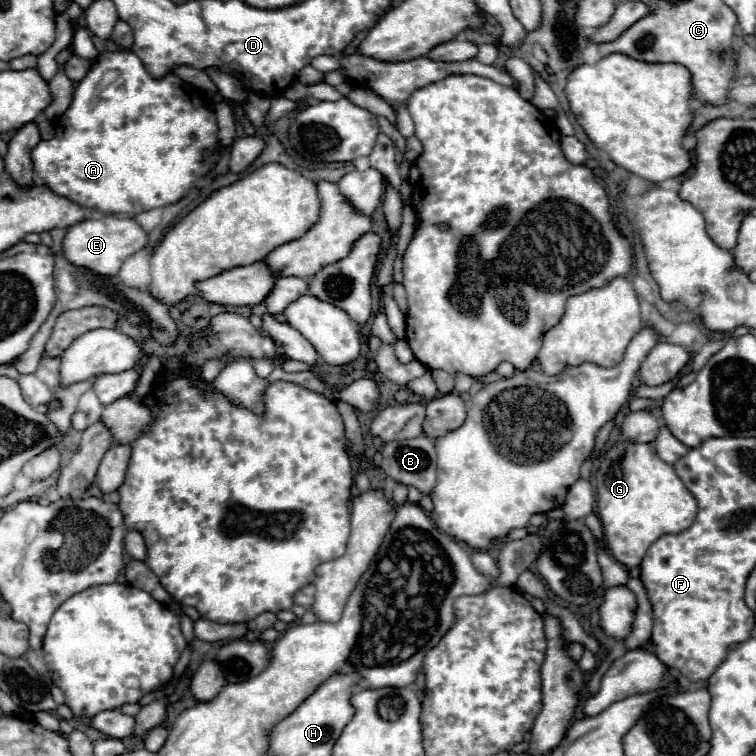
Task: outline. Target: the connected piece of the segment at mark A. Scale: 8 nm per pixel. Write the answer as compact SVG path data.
M118 50L118 52L102 52L96 60L96 64L92 66L92 70L78 82L76 90L74 90L74 100L68 106L68 110L60 116L60 128L56 130L52 140L44 140L40 142L34 150L32 150L32 162L34 162L34 172L42 178L44 184L48 184L56 194L74 200L80 206L104 212L104 214L126 214L126 216L134 216L152 208L162 208L168 204L178 202L194 184L194 176L204 176L206 172L210 172L210 168L214 168L216 160L218 160L218 152L210 152L206 148L214 148L214 144L218 142L218 126L216 126L216 116L212 110L208 110L204 104L200 104L198 114L196 116L196 104L190 98L190 92L184 86L184 98L182 98L182 86L184 82L174 76L174 74L166 74L162 78L154 78L142 64L142 60L138 56L134 56L134 52L130 50Z

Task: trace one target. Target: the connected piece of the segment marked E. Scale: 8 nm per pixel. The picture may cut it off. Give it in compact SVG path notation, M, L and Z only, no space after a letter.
M102 216L78 222L66 230L62 242L62 254L70 264L84 266L100 276L116 276L120 266L126 258L136 254L146 246L146 232L134 218L116 218L116 216Z

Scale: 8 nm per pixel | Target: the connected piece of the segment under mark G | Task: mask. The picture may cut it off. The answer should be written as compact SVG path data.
M610 442L598 462L596 490L606 546L626 568L640 566L644 552L660 536L686 530L698 510L694 496L676 476L672 464L662 462L650 444Z

